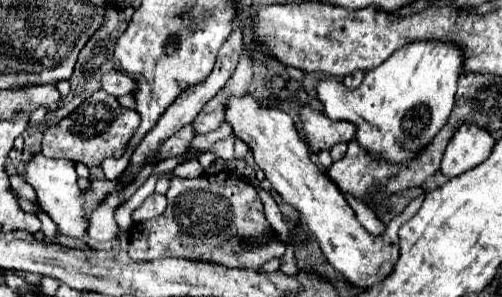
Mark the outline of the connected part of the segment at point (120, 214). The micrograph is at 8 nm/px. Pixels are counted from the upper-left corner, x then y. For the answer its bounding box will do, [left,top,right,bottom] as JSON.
[115,171,172,231]

